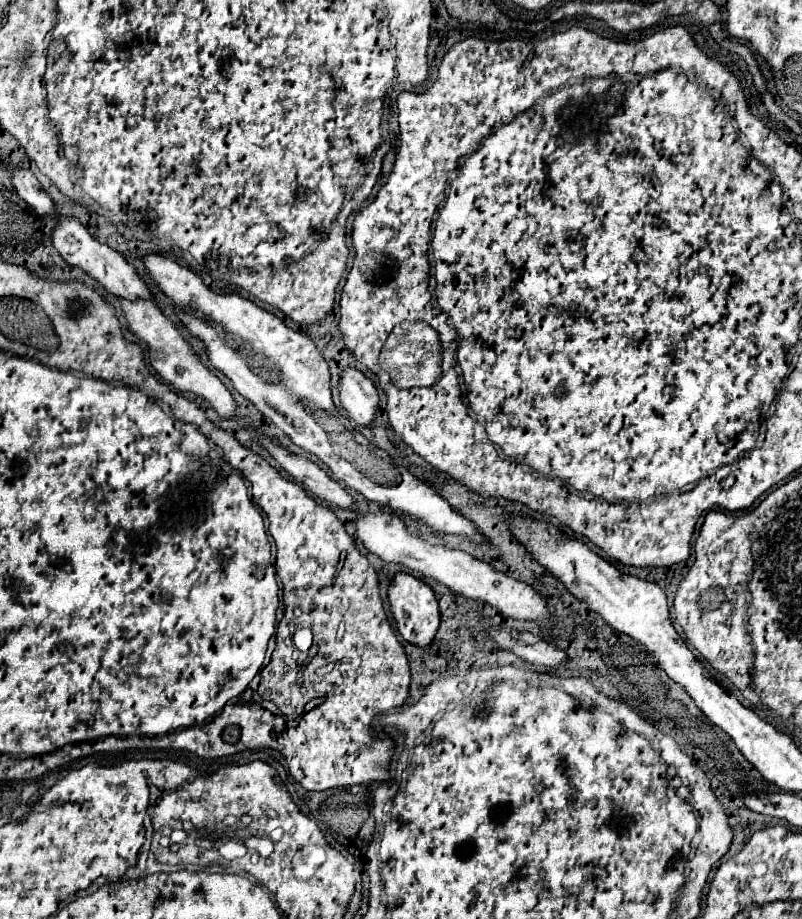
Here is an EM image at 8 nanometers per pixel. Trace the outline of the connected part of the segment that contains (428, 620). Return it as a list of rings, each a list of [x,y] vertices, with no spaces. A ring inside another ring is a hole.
[[[398,574],[392,580],[390,588],[388,588],[388,600],[390,600],[390,608],[392,608],[392,614],[394,614],[394,620],[398,624],[400,636],[406,642],[410,642],[414,646],[420,646],[420,648],[432,644],[432,640],[434,640],[436,632],[438,632],[438,624],[440,624],[438,600],[436,600],[432,588],[426,582],[414,578],[410,574]]]

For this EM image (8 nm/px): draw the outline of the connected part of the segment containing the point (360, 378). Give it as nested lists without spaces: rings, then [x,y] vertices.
[[[346,368],[340,378],[340,404],[358,426],[374,426],[380,396],[370,378],[354,368]]]

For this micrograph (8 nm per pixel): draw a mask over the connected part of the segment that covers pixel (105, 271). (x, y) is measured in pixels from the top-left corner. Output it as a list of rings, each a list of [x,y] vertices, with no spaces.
[[[62,218],[60,222],[54,224],[54,228],[52,228],[52,244],[54,244],[54,248],[58,250],[58,254],[62,256],[62,260],[66,264],[84,270],[88,276],[92,276],[98,284],[108,288],[112,294],[116,294],[120,298],[128,298],[128,300],[136,300],[136,298],[152,300],[152,294],[150,294],[148,286],[140,280],[134,266],[128,264],[126,258],[120,256],[120,252],[112,250],[106,244],[96,242],[88,234],[88,230],[80,224],[78,218]]]

